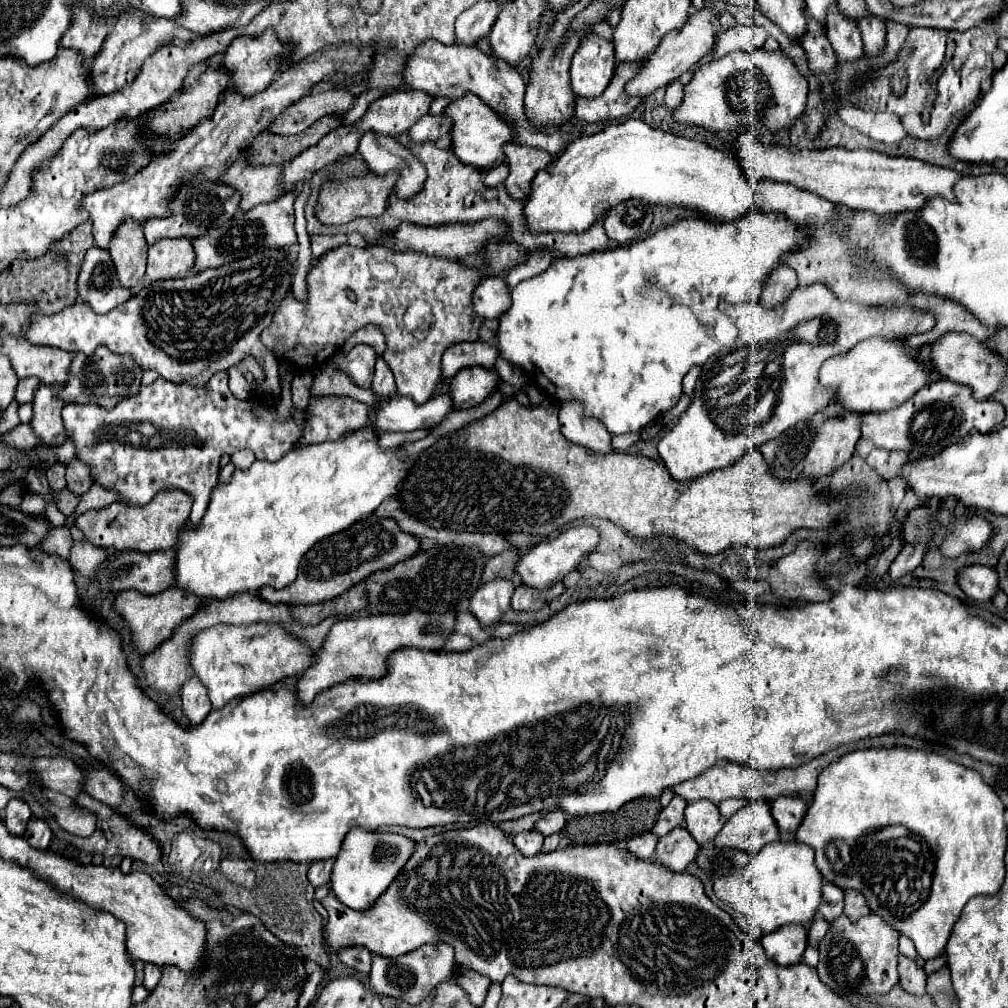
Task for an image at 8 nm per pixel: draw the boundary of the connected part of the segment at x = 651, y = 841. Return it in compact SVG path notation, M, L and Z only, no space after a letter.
M643 833L643 835L629 839L627 851L639 859L651 859L655 851L655 843L657 843L657 837L653 833Z

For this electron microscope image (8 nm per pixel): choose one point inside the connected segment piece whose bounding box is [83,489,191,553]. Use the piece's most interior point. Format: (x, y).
(153, 527)

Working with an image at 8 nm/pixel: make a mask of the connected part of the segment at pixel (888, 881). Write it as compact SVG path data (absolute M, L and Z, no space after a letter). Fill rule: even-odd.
M909 747L861 749L861 751L851 751L845 757L839 757L837 761L829 763L823 769L823 773L819 775L817 789L813 793L813 801L801 825L795 831L795 841L805 843L815 851L815 867L819 869L819 873L823 875L827 883L833 883L841 887L843 891L855 889L863 893L873 913L889 921L889 925L897 929L901 935L907 935L915 943L915 949L923 959L931 959L943 953L951 927L957 921L963 905L975 895L993 895L1003 885L1003 879L1005 879L1005 863L1003 863L1005 853L1003 851L1005 851L1005 841L1007 841L1007 827L1003 821L1003 811L1005 807L1001 805L1001 799L989 785L985 785L985 781L981 779L977 771L957 765L939 753L923 751L923 749L909 749Z

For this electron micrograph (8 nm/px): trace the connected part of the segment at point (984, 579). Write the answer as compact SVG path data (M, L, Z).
M971 565L959 571L959 587L973 601L991 601L999 591L999 577L991 567Z

